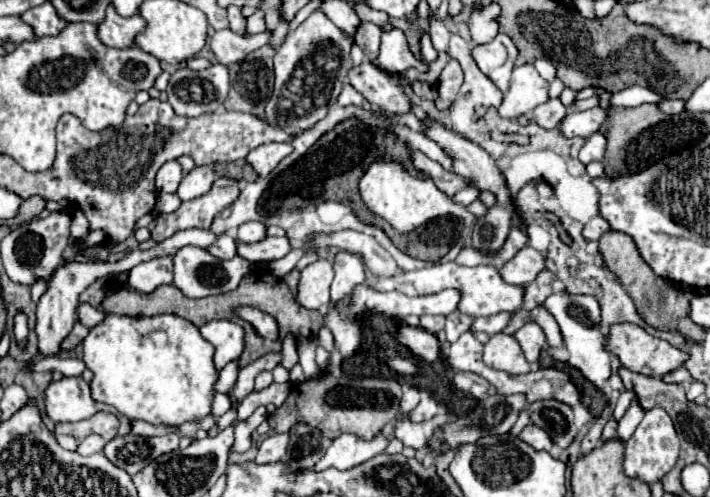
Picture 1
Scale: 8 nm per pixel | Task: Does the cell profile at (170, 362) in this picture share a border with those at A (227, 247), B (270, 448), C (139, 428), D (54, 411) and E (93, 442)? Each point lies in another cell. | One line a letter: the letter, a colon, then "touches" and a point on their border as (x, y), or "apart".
A: apart
B: apart
C: touches (152, 423)
D: touches (108, 404)
E: apart

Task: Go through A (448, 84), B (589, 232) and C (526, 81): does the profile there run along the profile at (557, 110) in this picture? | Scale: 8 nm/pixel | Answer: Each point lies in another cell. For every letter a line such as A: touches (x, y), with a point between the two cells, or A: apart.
A: apart
B: apart
C: touches (537, 106)

